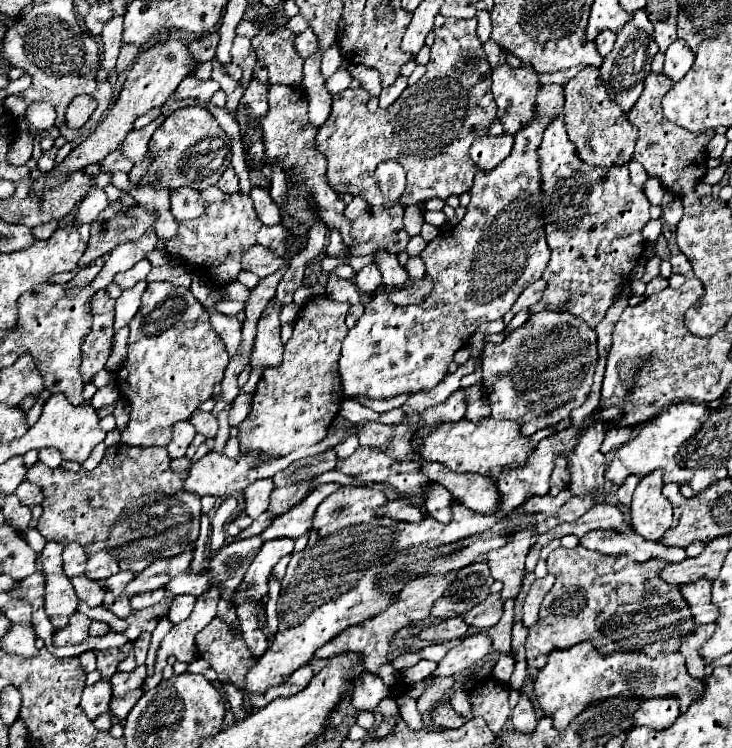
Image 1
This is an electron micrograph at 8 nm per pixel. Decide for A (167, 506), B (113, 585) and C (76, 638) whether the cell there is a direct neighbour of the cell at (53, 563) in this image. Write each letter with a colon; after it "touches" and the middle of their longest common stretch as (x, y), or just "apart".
A: touches (56, 542)
B: apart
C: touches (66, 623)

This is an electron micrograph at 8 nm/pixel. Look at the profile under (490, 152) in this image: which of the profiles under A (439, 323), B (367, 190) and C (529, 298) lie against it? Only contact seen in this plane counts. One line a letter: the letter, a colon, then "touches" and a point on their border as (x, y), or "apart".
A: touches (503, 160)
B: touches (470, 149)
C: apart

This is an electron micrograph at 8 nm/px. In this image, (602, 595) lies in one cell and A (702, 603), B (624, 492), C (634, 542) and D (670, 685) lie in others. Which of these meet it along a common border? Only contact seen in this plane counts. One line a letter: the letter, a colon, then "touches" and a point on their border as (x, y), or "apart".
A: touches (689, 605)
B: apart
C: touches (623, 554)
D: touches (607, 654)

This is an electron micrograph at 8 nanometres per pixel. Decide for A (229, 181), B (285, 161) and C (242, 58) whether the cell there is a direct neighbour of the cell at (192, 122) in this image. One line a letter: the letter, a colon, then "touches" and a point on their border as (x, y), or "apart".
A: touches (221, 174)
B: apart
C: apart

